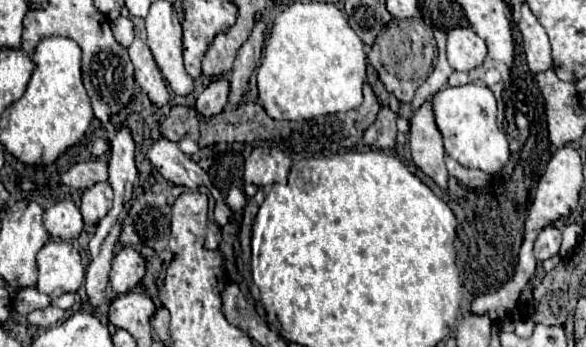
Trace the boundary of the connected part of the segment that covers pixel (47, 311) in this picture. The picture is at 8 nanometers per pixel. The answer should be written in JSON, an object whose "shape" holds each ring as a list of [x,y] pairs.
{"shape":[[[48,306],[44,310],[36,310],[36,312],[28,314],[26,324],[28,326],[44,326],[44,328],[48,328],[48,326],[58,324],[62,318],[64,318],[64,310],[60,310],[56,306]]]}

